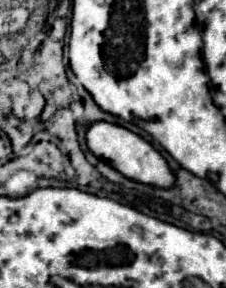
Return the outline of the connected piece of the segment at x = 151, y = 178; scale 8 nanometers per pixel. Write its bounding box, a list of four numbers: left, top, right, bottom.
[87,121,175,189]

